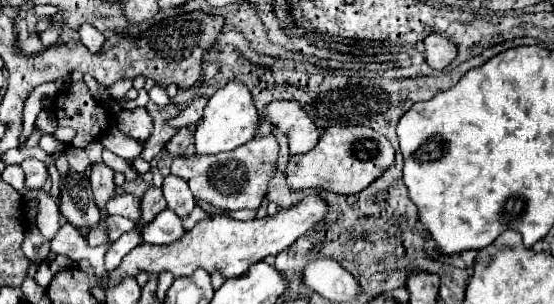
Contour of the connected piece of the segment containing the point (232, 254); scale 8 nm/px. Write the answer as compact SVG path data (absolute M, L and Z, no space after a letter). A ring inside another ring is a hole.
M311 195L303 199L301 203L293 205L291 209L277 211L275 217L265 217L265 219L251 219L251 221L235 221L229 217L215 217L209 221L199 221L193 231L187 231L187 237L179 241L179 245L151 245L151 243L141 243L137 245L129 255L123 257L121 265L107 275L109 285L121 283L125 277L137 277L137 273L173 273L173 277L187 277L195 269L205 269L207 273L219 271L223 277L237 277L243 275L249 265L255 261L267 257L267 255L277 255L289 245L293 245L303 233L307 233L321 217L325 217L327 205L323 199Z

